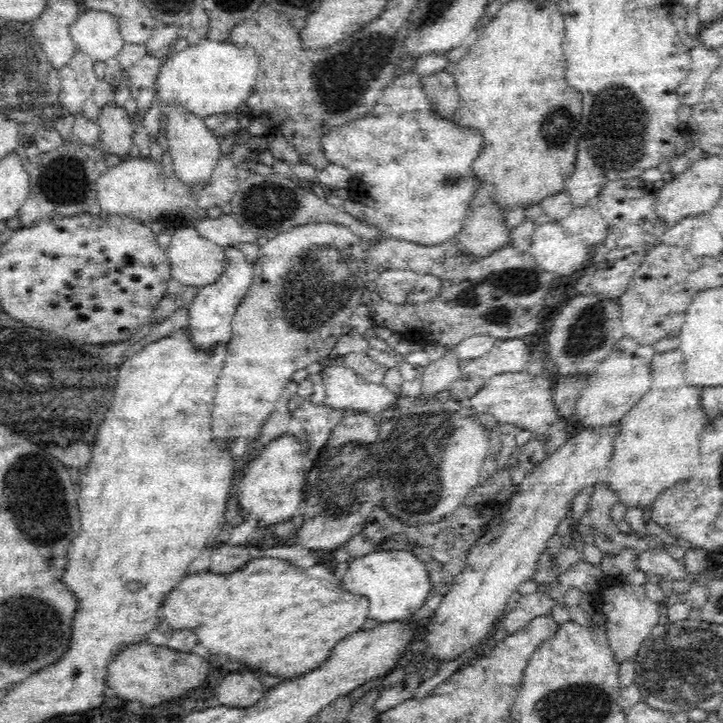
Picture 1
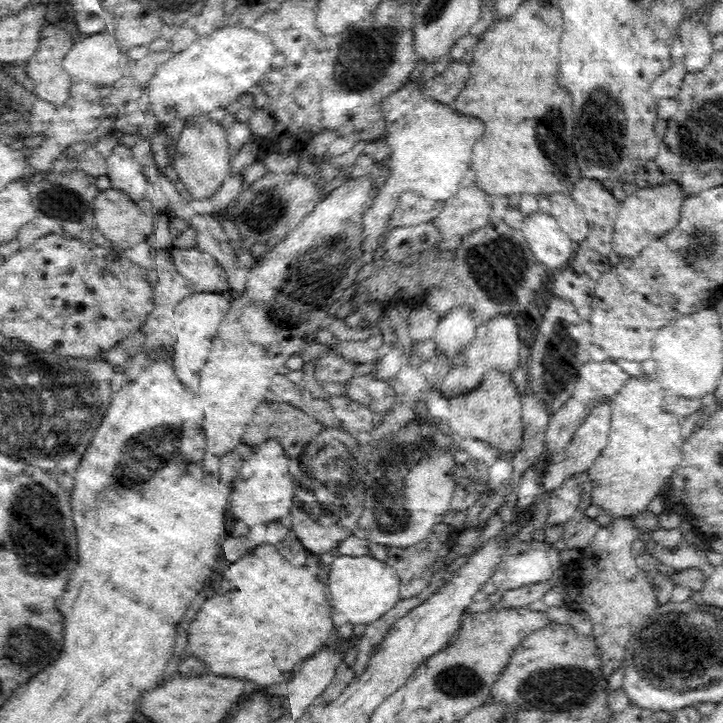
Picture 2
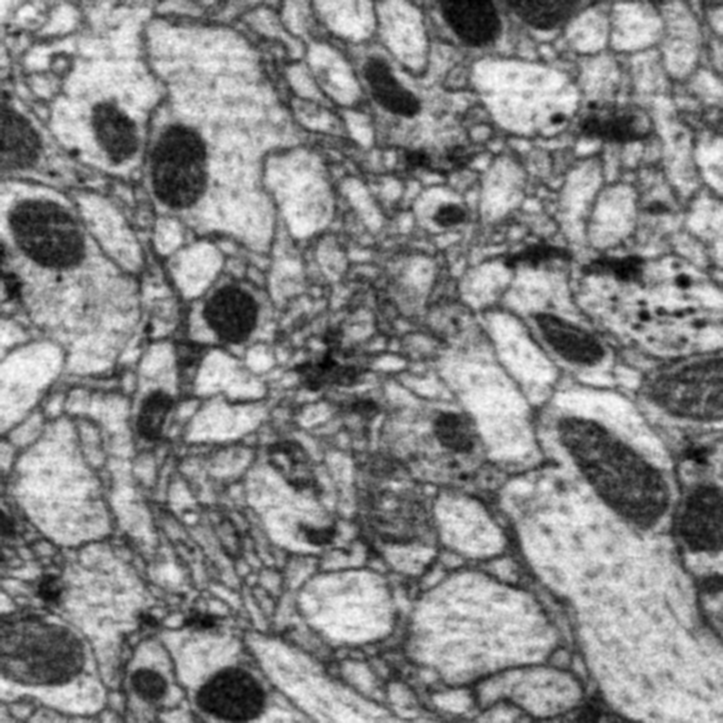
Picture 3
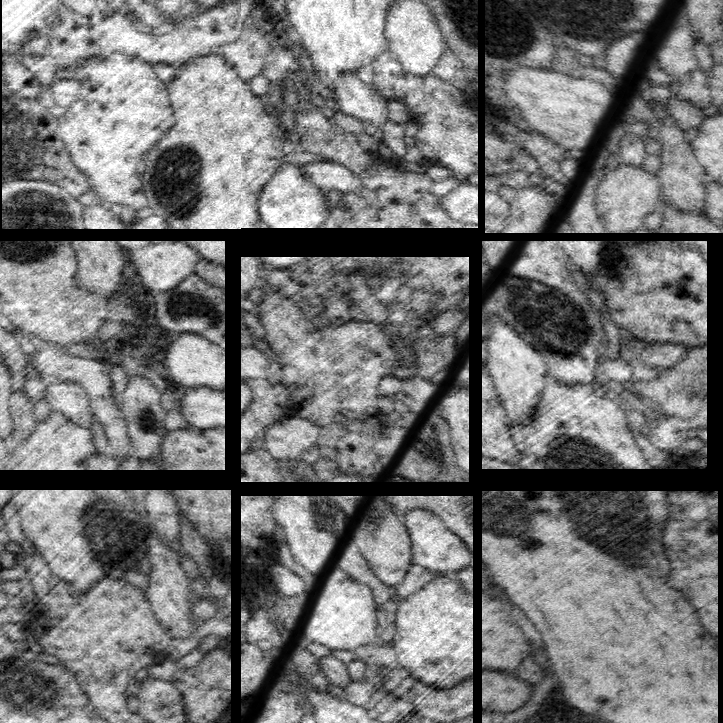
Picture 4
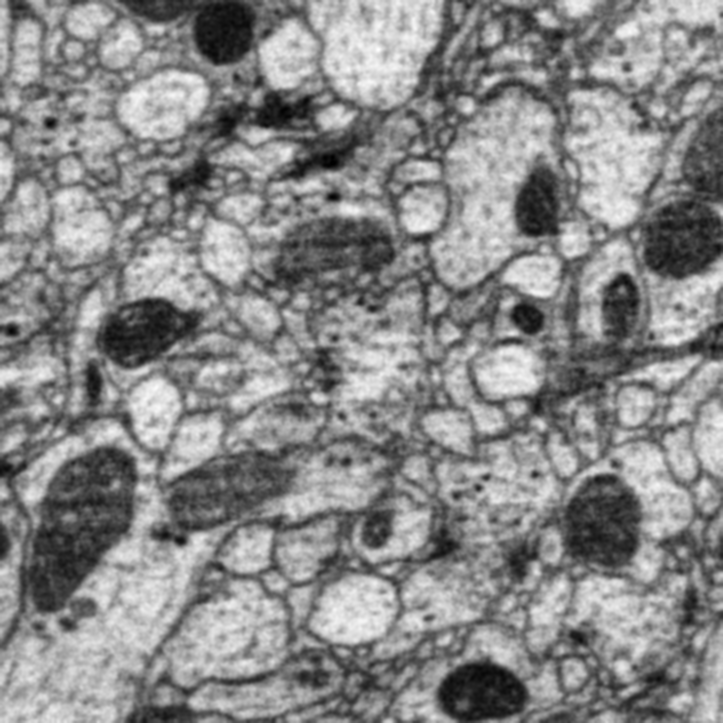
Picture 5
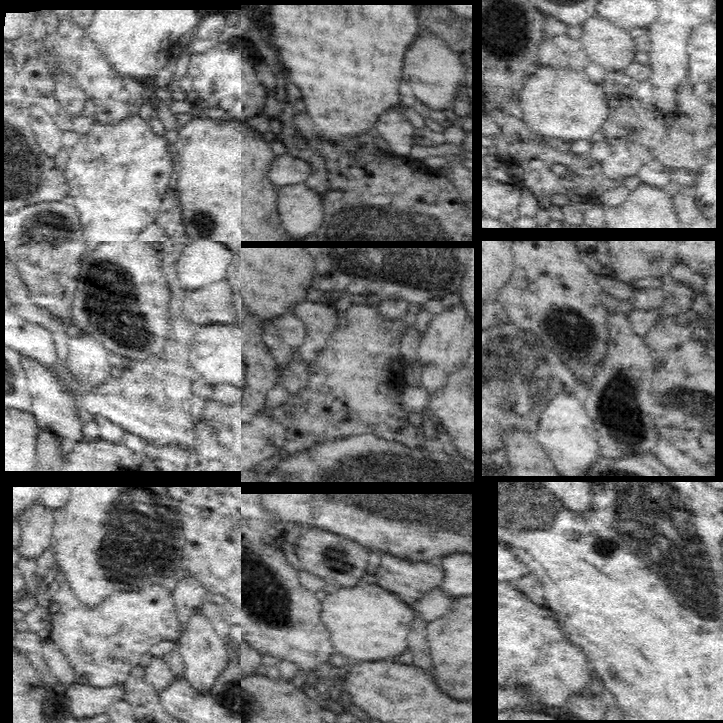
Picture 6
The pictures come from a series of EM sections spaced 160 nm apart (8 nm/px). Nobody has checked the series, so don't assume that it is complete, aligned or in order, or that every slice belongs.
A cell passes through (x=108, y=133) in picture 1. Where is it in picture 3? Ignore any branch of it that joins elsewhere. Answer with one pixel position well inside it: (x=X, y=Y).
(x=576, y=200)

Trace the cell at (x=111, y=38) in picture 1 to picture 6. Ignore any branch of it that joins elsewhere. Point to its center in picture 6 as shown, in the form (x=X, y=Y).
(x=635, y=10)

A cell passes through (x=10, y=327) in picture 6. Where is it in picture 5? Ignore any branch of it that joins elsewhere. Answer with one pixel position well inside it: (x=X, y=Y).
(x=666, y=376)

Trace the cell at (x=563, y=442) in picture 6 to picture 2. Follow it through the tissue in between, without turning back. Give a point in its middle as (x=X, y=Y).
(x=188, y=340)

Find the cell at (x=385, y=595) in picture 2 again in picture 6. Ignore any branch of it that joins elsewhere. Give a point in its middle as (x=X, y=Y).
(x=367, y=624)

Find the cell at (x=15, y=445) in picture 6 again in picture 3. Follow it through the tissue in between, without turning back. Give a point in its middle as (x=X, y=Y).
(x=17, y=383)

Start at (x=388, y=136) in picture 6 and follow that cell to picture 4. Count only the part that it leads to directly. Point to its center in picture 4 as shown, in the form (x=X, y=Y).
(x=354, y=98)

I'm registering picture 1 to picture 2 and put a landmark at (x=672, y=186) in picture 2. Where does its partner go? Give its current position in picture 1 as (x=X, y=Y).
(x=695, y=176)

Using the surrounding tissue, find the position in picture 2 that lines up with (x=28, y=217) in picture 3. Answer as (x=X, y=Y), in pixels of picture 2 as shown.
(x=709, y=232)

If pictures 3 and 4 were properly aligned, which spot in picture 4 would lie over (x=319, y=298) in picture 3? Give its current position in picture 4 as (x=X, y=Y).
(x=308, y=318)

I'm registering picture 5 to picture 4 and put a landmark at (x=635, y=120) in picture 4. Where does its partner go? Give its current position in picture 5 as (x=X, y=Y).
(x=70, y=132)

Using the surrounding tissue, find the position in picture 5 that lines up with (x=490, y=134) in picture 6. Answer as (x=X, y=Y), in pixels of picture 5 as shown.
(x=225, y=149)

